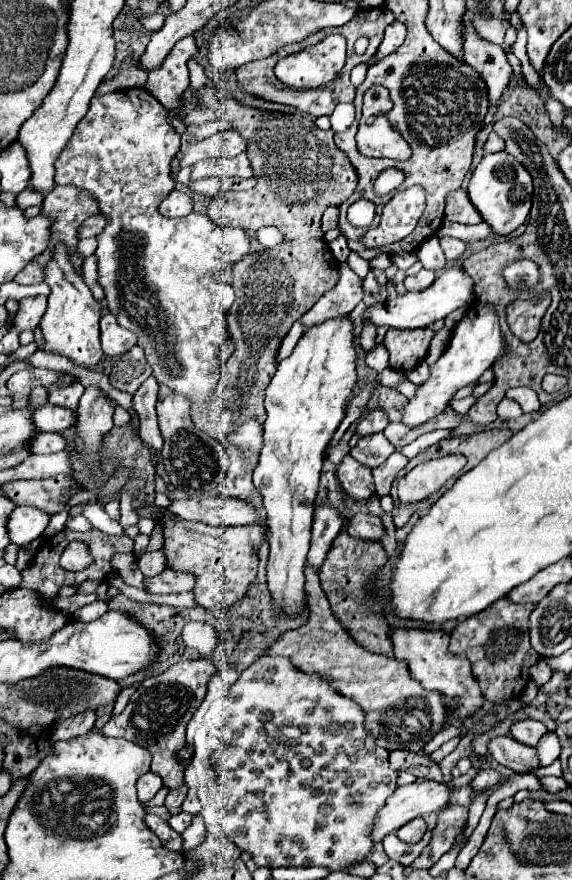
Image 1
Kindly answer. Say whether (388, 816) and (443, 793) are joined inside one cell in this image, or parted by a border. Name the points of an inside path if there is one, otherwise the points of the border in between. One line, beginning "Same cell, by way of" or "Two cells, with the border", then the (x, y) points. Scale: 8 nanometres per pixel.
Same cell, by way of (415, 800)

